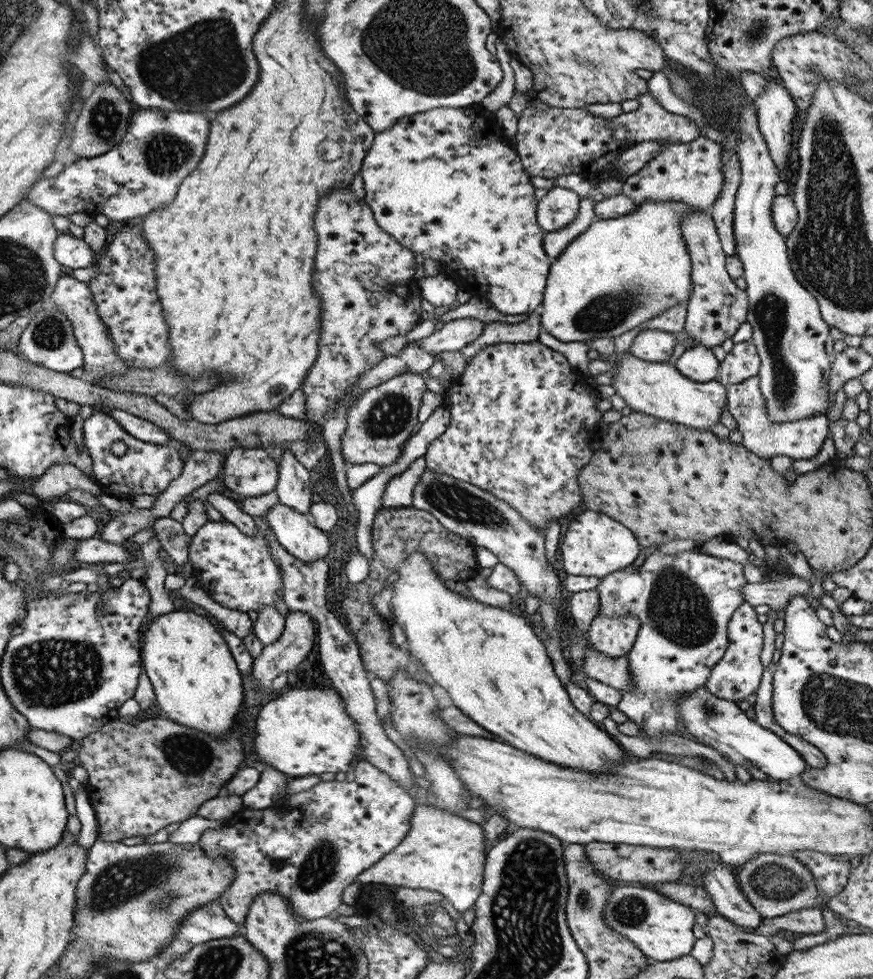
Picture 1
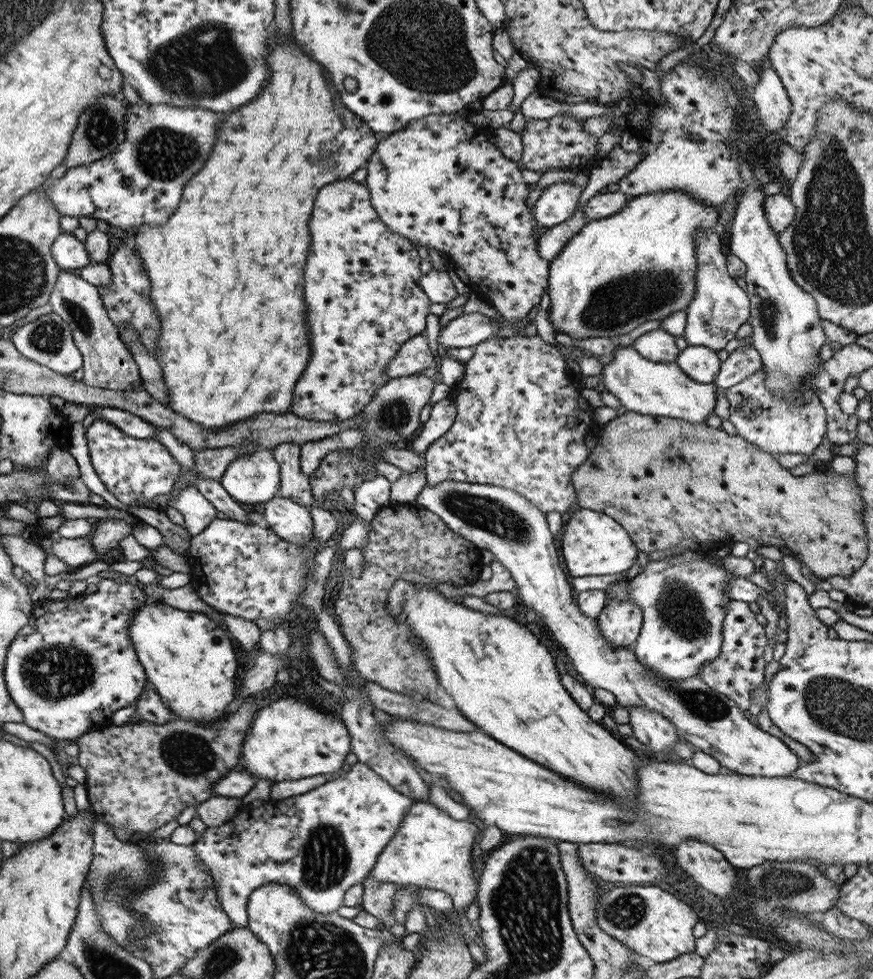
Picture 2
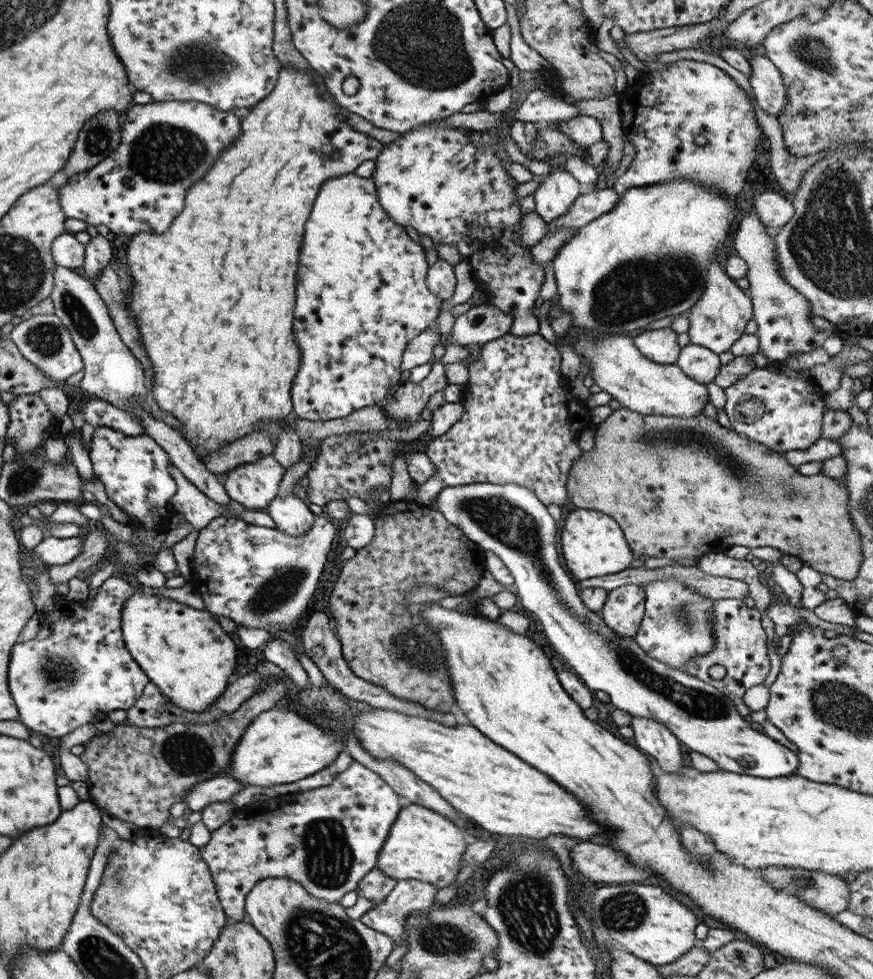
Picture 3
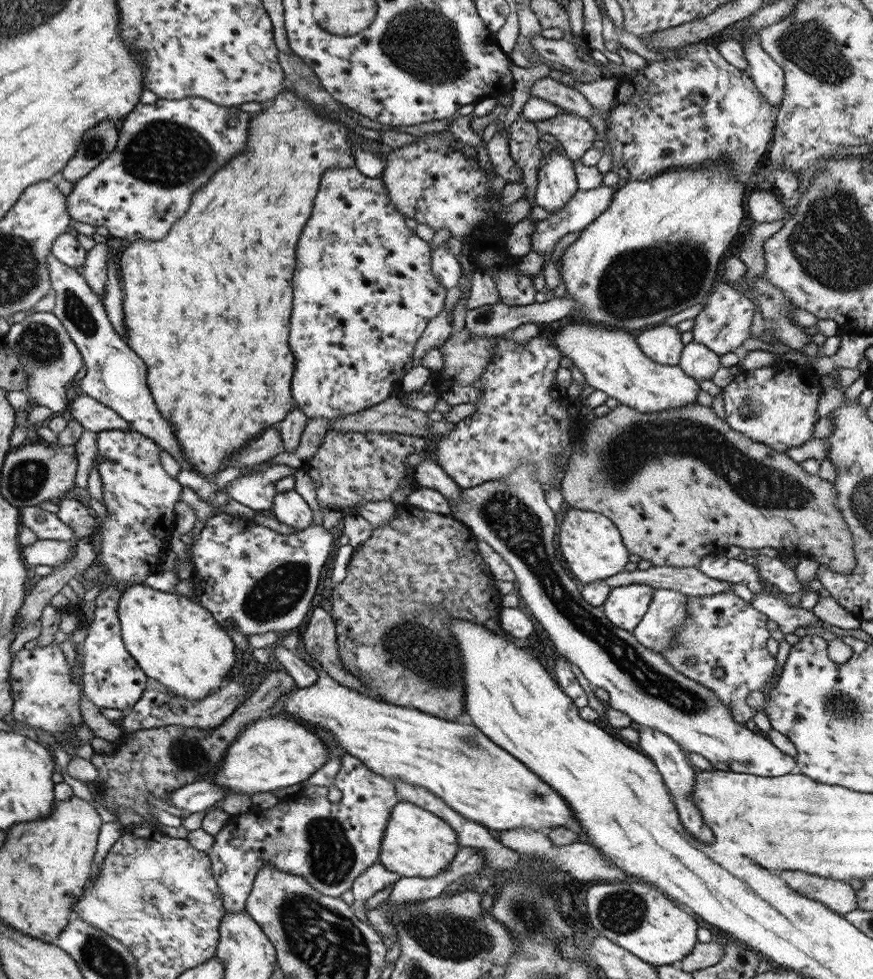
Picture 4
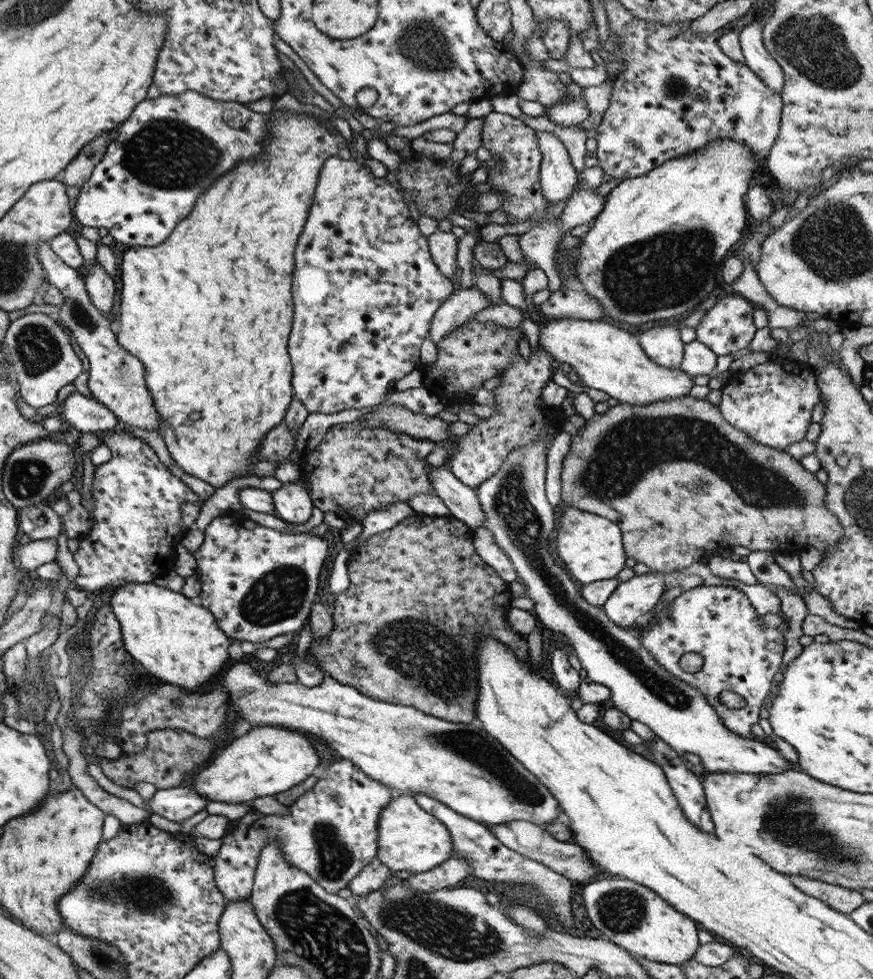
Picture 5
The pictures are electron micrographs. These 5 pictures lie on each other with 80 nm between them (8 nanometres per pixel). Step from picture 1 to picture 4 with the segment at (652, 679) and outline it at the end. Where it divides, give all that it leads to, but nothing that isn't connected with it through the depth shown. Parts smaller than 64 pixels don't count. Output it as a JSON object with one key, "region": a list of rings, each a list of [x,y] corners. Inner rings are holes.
{"region":[[[654,588],[645,614],[632,630],[644,647],[661,656],[674,645],[674,634],[688,617],[687,595],[668,588]],[[640,726],[637,732],[639,733],[637,744],[639,744],[639,748],[641,748],[641,753],[647,758],[652,759],[653,764],[657,767],[659,774],[662,776],[663,784],[666,786],[670,794],[670,799],[675,805],[680,824],[683,825],[683,828],[685,828],[693,838],[696,838],[696,841],[707,844],[713,842],[714,836],[711,829],[707,825],[704,825],[702,814],[697,808],[697,805],[692,801],[692,784],[694,783],[694,776],[697,770],[687,766],[681,748],[666,734],[657,732],[652,728],[647,728],[646,726]]]}

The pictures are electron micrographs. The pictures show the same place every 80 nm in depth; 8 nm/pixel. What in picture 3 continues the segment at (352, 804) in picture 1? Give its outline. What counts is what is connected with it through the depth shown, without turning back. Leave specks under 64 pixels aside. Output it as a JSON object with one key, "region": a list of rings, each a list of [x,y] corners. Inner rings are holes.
{"region":[[[351,759],[349,766],[330,785],[293,793],[293,797],[277,802],[273,812],[271,802],[259,800],[237,808],[229,820],[210,831],[209,841],[198,851],[214,882],[218,902],[231,922],[246,921],[244,899],[256,882],[265,878],[295,881],[309,896],[325,904],[339,904],[341,897],[355,890],[361,878],[375,868],[379,850],[403,804],[403,799],[379,773]]]}

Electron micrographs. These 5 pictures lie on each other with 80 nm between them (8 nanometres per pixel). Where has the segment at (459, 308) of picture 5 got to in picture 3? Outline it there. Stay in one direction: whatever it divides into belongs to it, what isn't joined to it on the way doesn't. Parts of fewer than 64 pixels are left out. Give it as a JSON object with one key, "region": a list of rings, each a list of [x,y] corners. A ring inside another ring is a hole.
{"region":[[[437,324],[428,325],[425,330],[422,330],[413,340],[410,340],[403,351],[400,360],[400,372],[406,375],[411,368],[420,364],[429,363],[428,360],[434,354],[434,346],[439,343],[439,332]]]}

